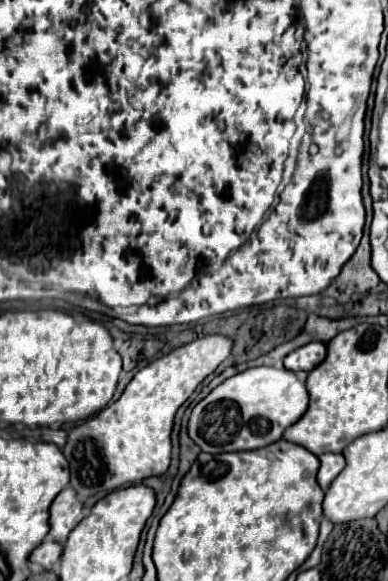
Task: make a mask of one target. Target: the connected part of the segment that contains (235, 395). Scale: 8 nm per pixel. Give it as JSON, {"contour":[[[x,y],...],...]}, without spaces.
{"contour":[[[252,367],[220,383],[192,409],[188,435],[204,453],[260,449],[278,441],[284,429],[304,415],[306,407],[308,391],[296,373],[288,369]]]}

